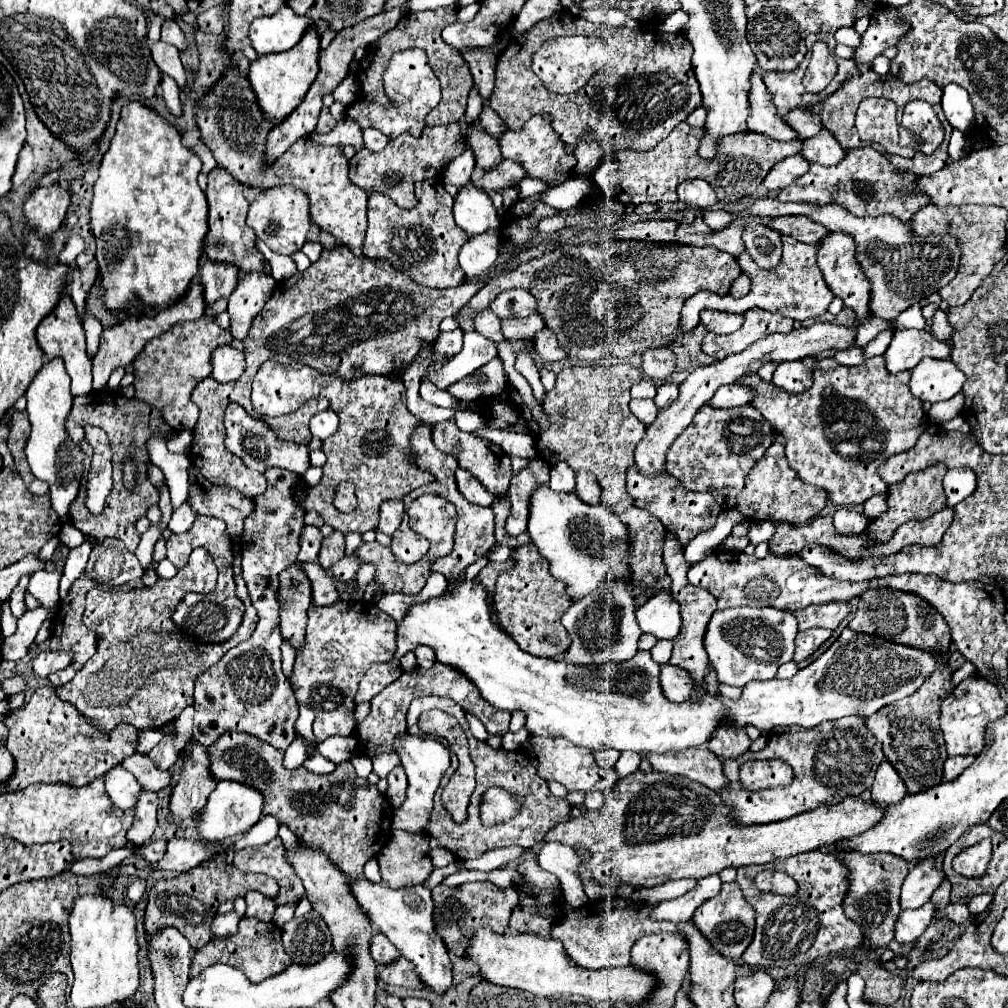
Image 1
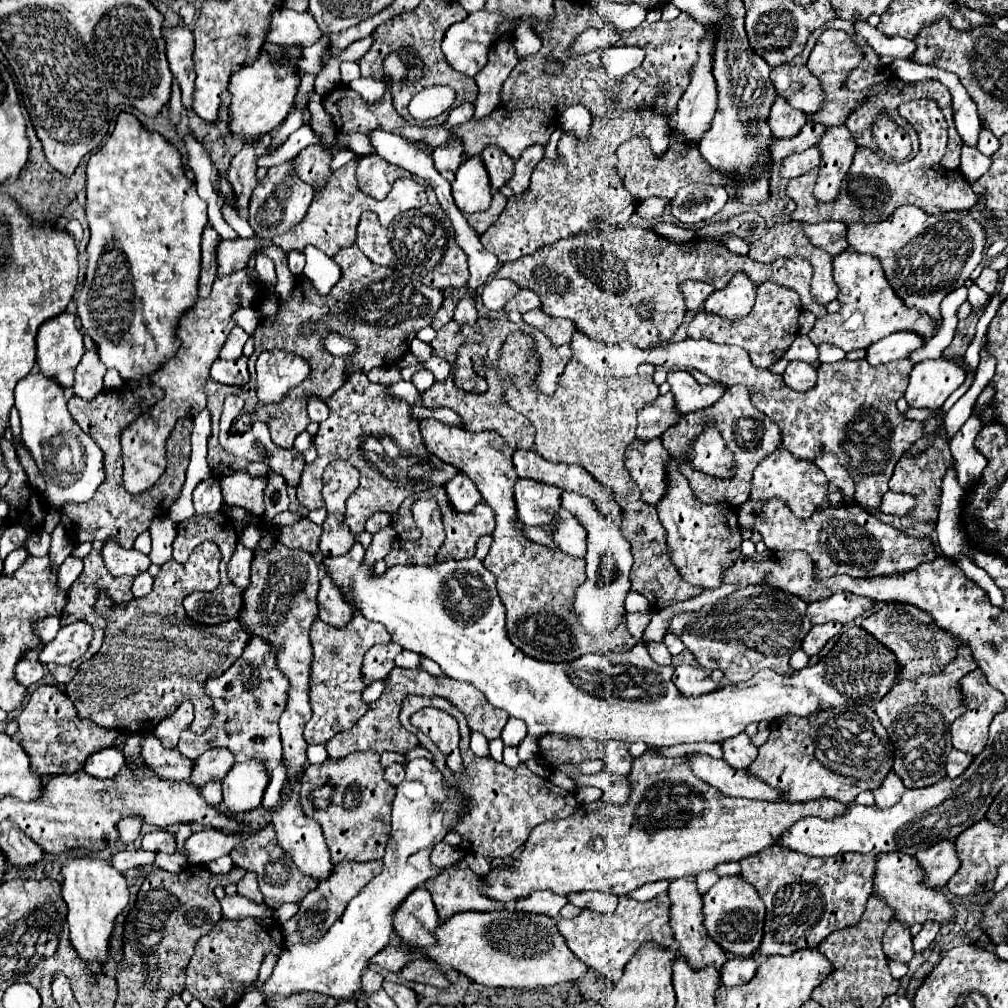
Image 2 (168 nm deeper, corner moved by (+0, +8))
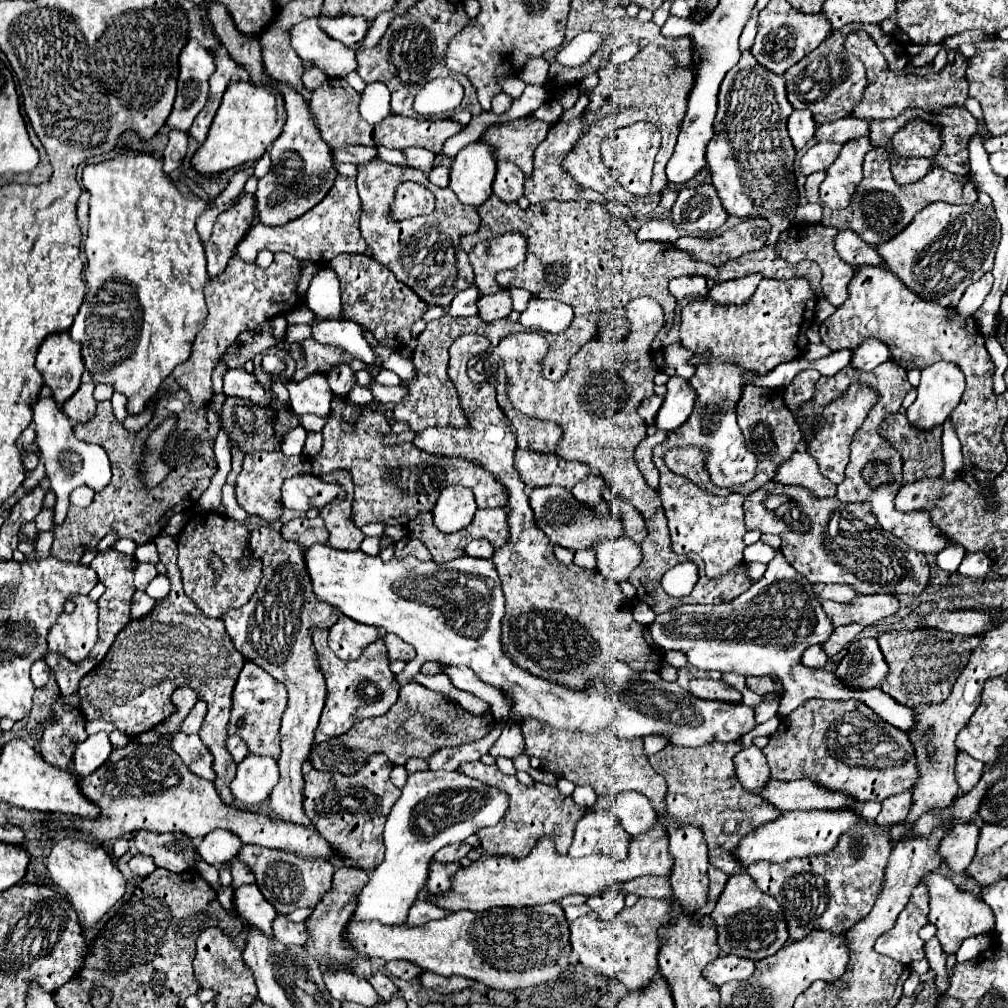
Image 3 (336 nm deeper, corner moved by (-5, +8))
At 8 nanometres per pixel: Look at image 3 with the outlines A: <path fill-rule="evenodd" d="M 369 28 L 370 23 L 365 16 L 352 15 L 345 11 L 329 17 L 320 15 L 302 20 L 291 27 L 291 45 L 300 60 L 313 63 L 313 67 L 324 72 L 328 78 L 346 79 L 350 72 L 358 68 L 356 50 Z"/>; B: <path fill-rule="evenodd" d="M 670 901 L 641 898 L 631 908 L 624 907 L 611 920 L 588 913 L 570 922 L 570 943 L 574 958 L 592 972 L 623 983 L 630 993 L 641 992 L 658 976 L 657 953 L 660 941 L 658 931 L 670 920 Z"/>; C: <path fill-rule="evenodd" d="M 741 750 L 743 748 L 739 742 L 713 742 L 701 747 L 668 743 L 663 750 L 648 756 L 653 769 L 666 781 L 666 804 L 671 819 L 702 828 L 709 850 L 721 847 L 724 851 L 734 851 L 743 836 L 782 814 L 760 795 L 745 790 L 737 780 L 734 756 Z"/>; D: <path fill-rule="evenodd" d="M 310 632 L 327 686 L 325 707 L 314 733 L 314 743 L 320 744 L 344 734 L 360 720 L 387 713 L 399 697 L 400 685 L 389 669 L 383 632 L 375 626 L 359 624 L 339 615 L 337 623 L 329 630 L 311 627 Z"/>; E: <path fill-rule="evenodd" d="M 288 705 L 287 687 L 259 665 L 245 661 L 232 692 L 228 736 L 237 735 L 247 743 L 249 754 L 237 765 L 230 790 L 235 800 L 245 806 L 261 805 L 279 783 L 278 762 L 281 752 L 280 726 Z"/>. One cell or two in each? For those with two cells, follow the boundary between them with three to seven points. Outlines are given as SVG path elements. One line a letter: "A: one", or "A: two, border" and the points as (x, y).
A: two, border (318, 17), (317, 24), (324, 32), (355, 50)
B: one
C: one
D: two, border (328, 630), (327, 645), (343, 660), (354, 659), (376, 638), (381, 639)
E: two, border (249, 753), (268, 755), (276, 760)

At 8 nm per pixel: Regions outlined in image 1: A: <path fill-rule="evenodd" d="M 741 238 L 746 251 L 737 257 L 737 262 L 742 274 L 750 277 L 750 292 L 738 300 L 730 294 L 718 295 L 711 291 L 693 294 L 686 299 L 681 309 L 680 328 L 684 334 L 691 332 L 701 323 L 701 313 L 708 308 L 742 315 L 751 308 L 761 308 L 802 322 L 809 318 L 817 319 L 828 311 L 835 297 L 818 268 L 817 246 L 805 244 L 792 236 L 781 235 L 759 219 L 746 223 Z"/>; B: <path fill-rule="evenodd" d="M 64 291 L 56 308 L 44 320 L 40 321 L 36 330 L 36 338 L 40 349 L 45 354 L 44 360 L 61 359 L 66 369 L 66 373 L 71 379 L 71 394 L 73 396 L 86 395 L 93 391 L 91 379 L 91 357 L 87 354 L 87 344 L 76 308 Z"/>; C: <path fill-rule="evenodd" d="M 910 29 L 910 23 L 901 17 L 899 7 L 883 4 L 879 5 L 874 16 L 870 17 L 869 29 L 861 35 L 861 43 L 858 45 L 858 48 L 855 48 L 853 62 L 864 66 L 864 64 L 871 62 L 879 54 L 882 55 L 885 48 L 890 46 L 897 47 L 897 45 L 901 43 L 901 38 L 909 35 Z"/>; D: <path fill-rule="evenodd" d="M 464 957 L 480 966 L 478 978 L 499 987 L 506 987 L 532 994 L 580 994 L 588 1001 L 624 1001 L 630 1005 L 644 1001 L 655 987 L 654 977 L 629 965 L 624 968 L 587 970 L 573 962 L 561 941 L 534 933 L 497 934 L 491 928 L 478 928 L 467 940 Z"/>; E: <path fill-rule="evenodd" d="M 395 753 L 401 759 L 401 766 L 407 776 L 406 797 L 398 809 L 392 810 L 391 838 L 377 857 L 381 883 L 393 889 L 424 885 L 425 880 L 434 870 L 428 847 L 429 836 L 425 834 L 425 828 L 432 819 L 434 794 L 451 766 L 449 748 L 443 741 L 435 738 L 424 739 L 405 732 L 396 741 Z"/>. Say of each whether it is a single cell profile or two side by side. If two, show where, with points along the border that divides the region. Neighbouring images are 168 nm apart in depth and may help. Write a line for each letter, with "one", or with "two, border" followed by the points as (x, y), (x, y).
A: two, border (781, 235), (781, 257), (773, 267), (764, 268), (758, 265), (746, 250)
B: one
C: one
D: one
E: two, border (392, 829), (398, 828), (412, 833), (424, 833)

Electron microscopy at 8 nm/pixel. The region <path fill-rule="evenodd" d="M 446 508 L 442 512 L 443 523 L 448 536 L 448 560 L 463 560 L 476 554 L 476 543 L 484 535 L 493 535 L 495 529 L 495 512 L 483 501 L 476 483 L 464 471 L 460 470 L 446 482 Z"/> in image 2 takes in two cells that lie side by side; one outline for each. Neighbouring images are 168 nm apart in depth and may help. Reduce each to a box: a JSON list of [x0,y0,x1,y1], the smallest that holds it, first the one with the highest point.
[[445,470,483,512],[442,500,495,560]]

